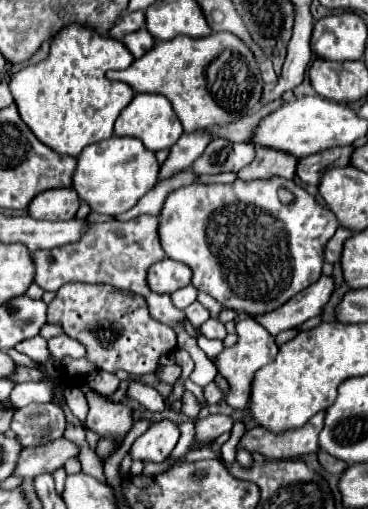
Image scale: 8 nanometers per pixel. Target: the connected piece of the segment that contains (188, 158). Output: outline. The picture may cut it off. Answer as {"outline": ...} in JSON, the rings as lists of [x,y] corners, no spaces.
{"outline":[[[197,130],[193,134],[183,134],[179,138],[179,142],[169,150],[167,160],[161,164],[161,176],[157,180],[161,182],[177,172],[187,170],[193,164],[193,160],[197,160],[203,154],[205,146],[211,140],[213,140],[213,136],[205,130]]]}

